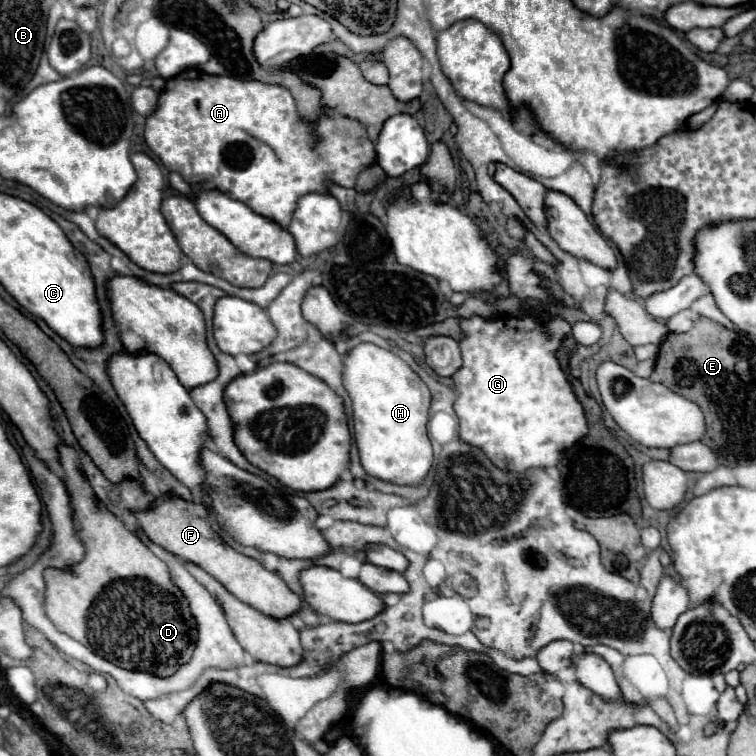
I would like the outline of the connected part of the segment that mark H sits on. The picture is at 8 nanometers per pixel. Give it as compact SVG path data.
M360 343L342 357L342 383L352 401L354 415L354 439L362 467L368 475L392 481L398 485L418 485L424 481L432 467L432 445L426 435L430 391L426 383L392 351L382 349L374 343Z

